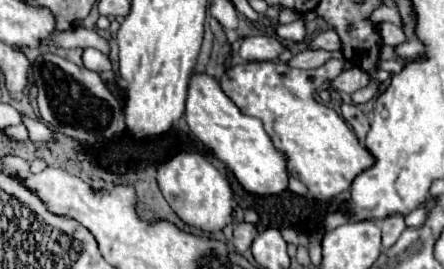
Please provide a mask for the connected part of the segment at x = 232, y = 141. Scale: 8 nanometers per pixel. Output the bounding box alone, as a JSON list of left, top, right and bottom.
[185,73,289,195]

